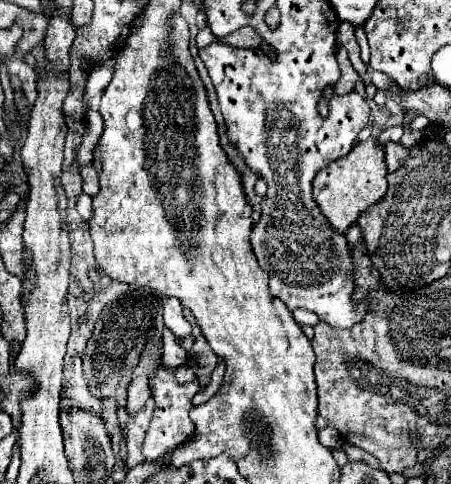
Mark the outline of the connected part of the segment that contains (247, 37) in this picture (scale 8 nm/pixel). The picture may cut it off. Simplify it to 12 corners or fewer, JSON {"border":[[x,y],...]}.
{"border":[[250,26],[227,35],[223,42],[238,48],[259,45],[272,59],[274,51]]}

